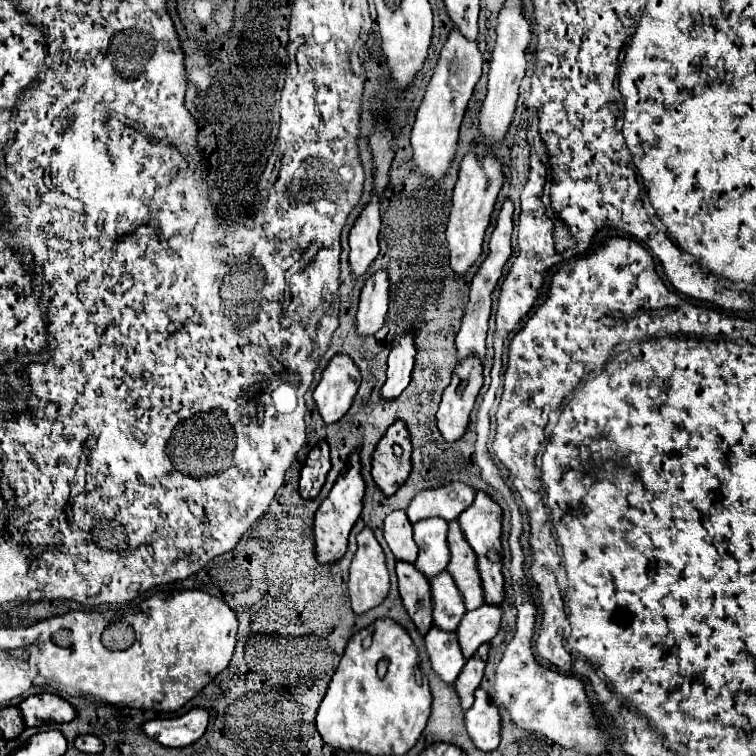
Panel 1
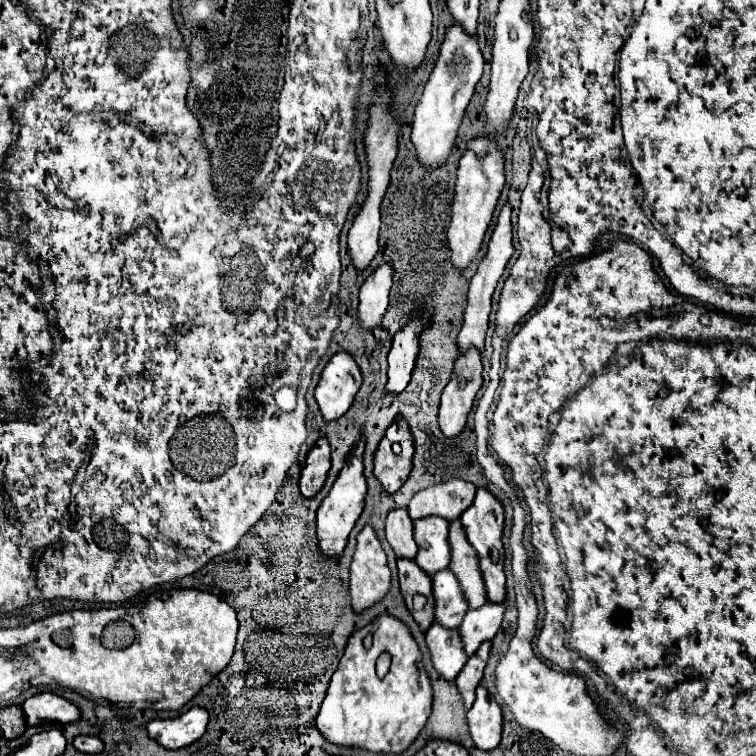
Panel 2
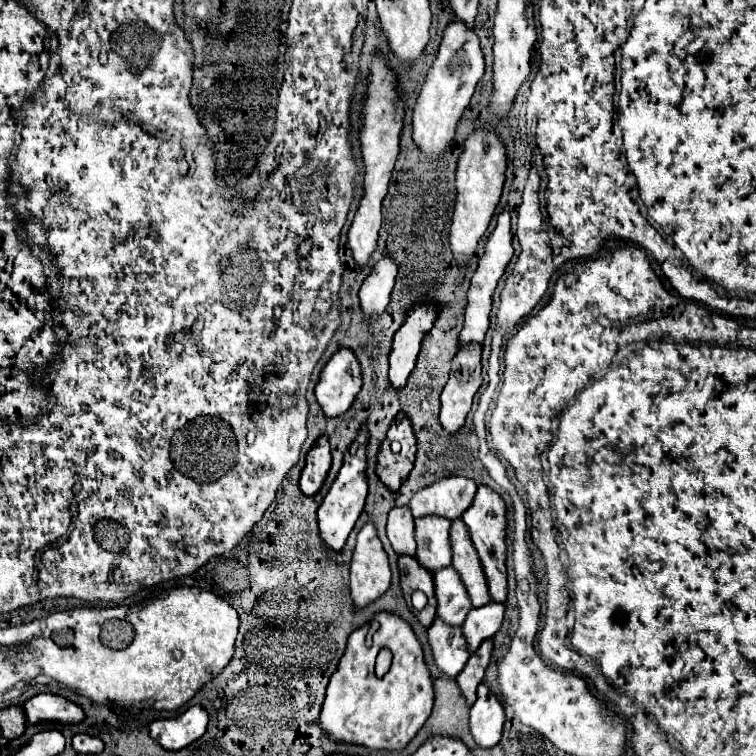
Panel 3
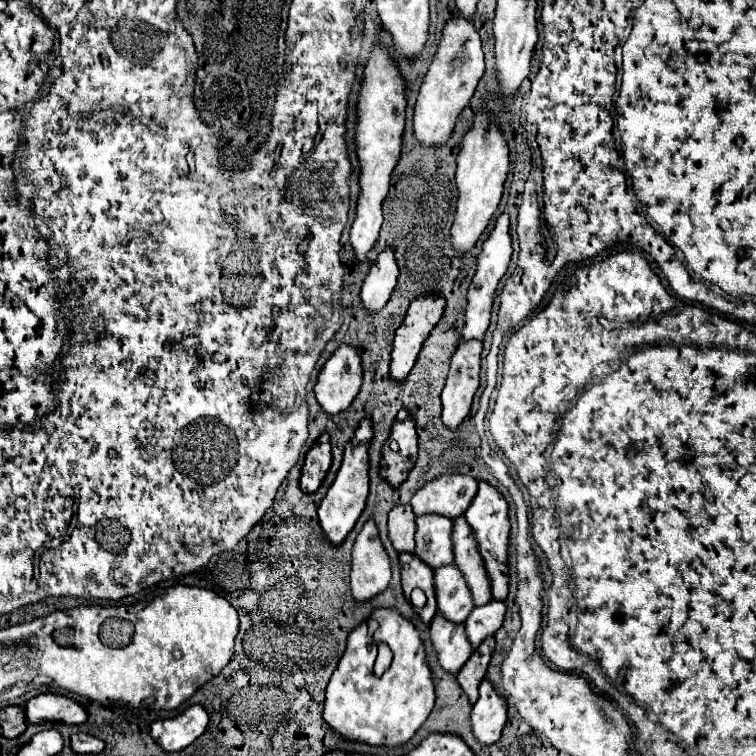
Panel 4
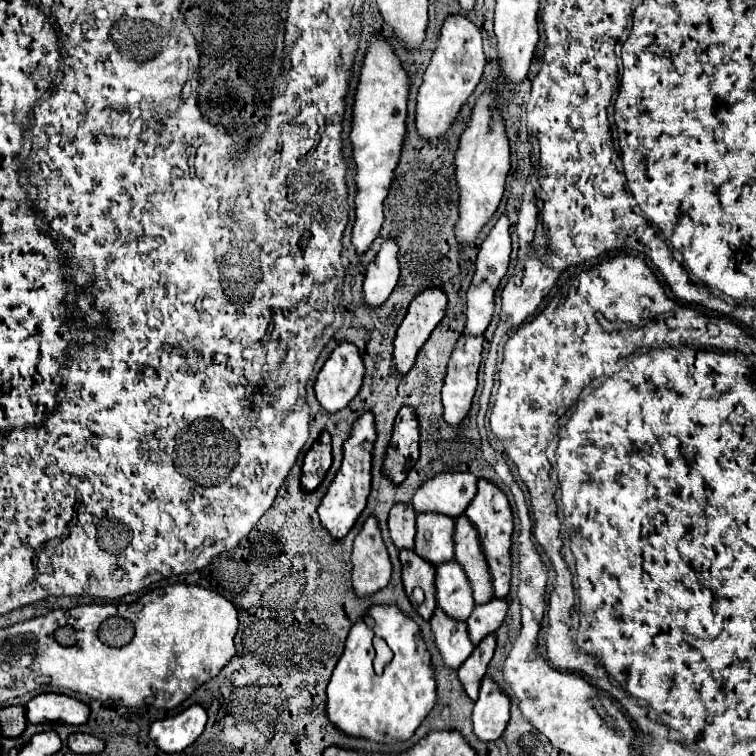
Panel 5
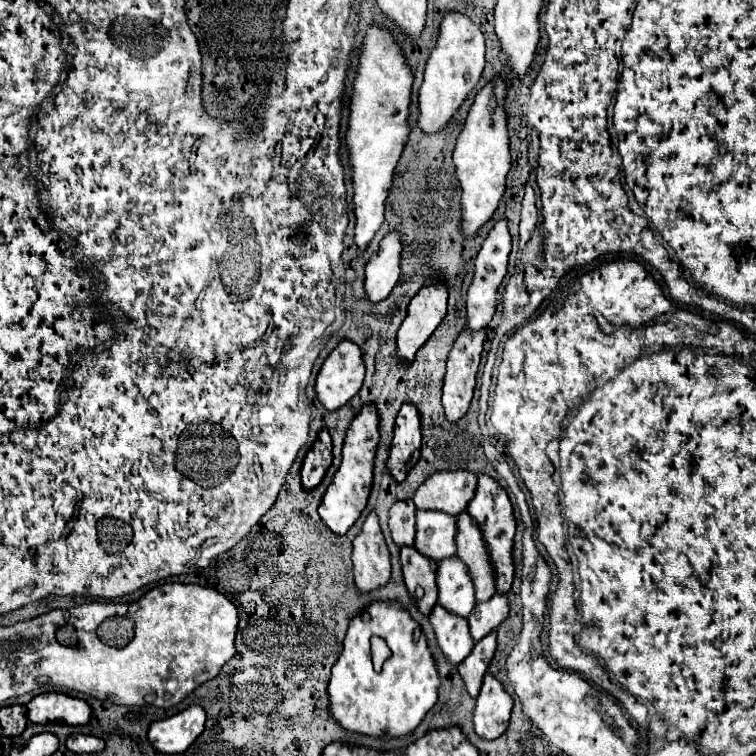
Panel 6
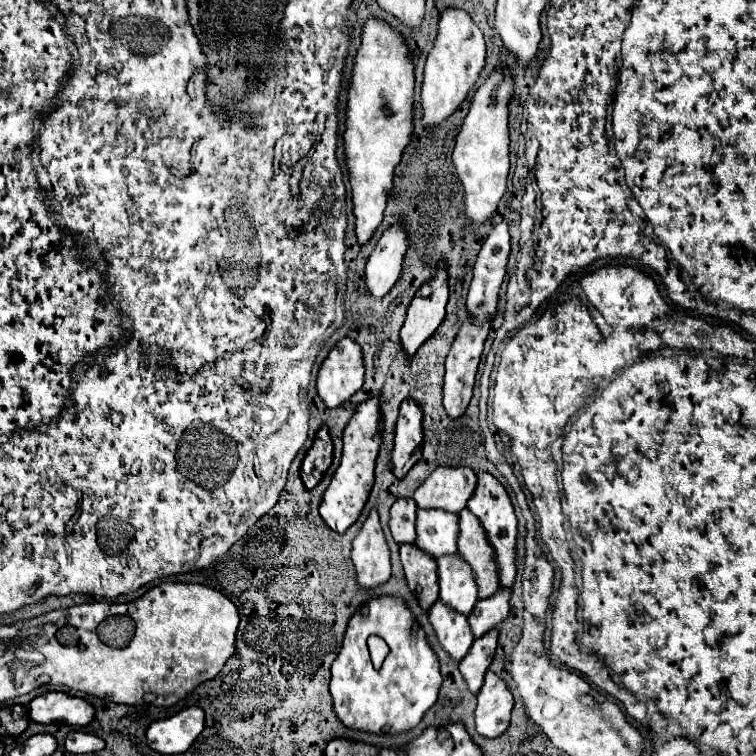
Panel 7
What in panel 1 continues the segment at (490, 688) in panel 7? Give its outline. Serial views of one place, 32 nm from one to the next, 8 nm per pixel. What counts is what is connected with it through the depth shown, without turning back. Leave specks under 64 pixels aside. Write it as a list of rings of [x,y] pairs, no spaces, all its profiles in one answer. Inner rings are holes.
[[[482,688],[474,696],[474,704],[464,716],[466,730],[478,750],[492,752],[500,742],[500,714]]]

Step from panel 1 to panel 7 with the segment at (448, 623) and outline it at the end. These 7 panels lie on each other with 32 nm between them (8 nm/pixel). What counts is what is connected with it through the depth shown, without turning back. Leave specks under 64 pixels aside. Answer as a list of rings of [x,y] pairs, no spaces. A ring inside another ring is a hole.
[[[460,554],[442,556],[438,562],[438,584],[440,602],[452,610],[468,616],[478,600],[476,584],[472,580],[472,570]]]

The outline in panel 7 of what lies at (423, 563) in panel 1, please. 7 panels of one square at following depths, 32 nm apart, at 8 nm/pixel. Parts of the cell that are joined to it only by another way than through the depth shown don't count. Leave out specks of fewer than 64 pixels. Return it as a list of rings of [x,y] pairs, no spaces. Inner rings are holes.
[[[418,510],[416,534],[416,546],[432,558],[454,554],[458,536],[458,516],[452,516],[450,512]]]

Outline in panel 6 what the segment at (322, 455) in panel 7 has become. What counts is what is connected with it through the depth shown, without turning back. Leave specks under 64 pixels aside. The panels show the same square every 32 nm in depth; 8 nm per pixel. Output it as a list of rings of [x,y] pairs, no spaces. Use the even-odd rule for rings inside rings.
[[[322,430],[318,434],[318,440],[312,444],[312,448],[308,450],[308,454],[304,458],[302,486],[306,490],[316,488],[322,482],[330,464],[332,464],[332,440],[330,440],[328,430]]]

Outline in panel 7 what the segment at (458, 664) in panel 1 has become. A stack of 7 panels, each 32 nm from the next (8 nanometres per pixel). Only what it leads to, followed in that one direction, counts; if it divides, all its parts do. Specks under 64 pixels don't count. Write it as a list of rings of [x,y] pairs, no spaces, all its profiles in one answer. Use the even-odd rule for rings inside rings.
[[[436,602],[430,608],[428,616],[430,616],[430,624],[434,626],[440,646],[450,654],[450,658],[454,662],[460,662],[468,654],[468,650],[472,648],[472,642],[474,642],[466,616],[452,612],[452,608],[448,608],[440,602]]]

